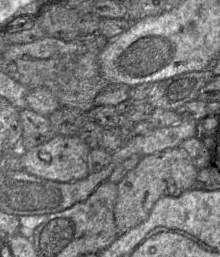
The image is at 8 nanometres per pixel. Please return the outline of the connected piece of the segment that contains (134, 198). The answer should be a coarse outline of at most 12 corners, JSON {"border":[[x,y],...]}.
{"border":[[181,147],[143,156],[117,184],[118,235],[163,196],[193,189]]}

